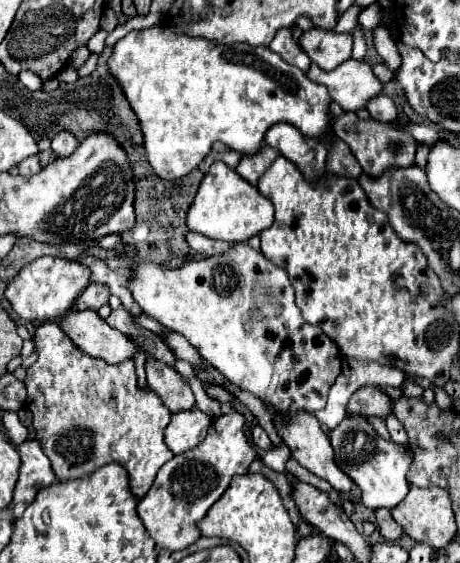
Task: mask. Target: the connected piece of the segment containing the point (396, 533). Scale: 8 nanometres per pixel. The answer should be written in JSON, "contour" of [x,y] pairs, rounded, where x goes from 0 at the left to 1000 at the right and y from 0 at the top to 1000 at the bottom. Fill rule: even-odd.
{"contour":[[[815,908],[820,911],[820,936],[833,950],[837,961],[867,961],[876,954],[876,936],[859,929],[859,922],[850,918],[850,908]]]}

